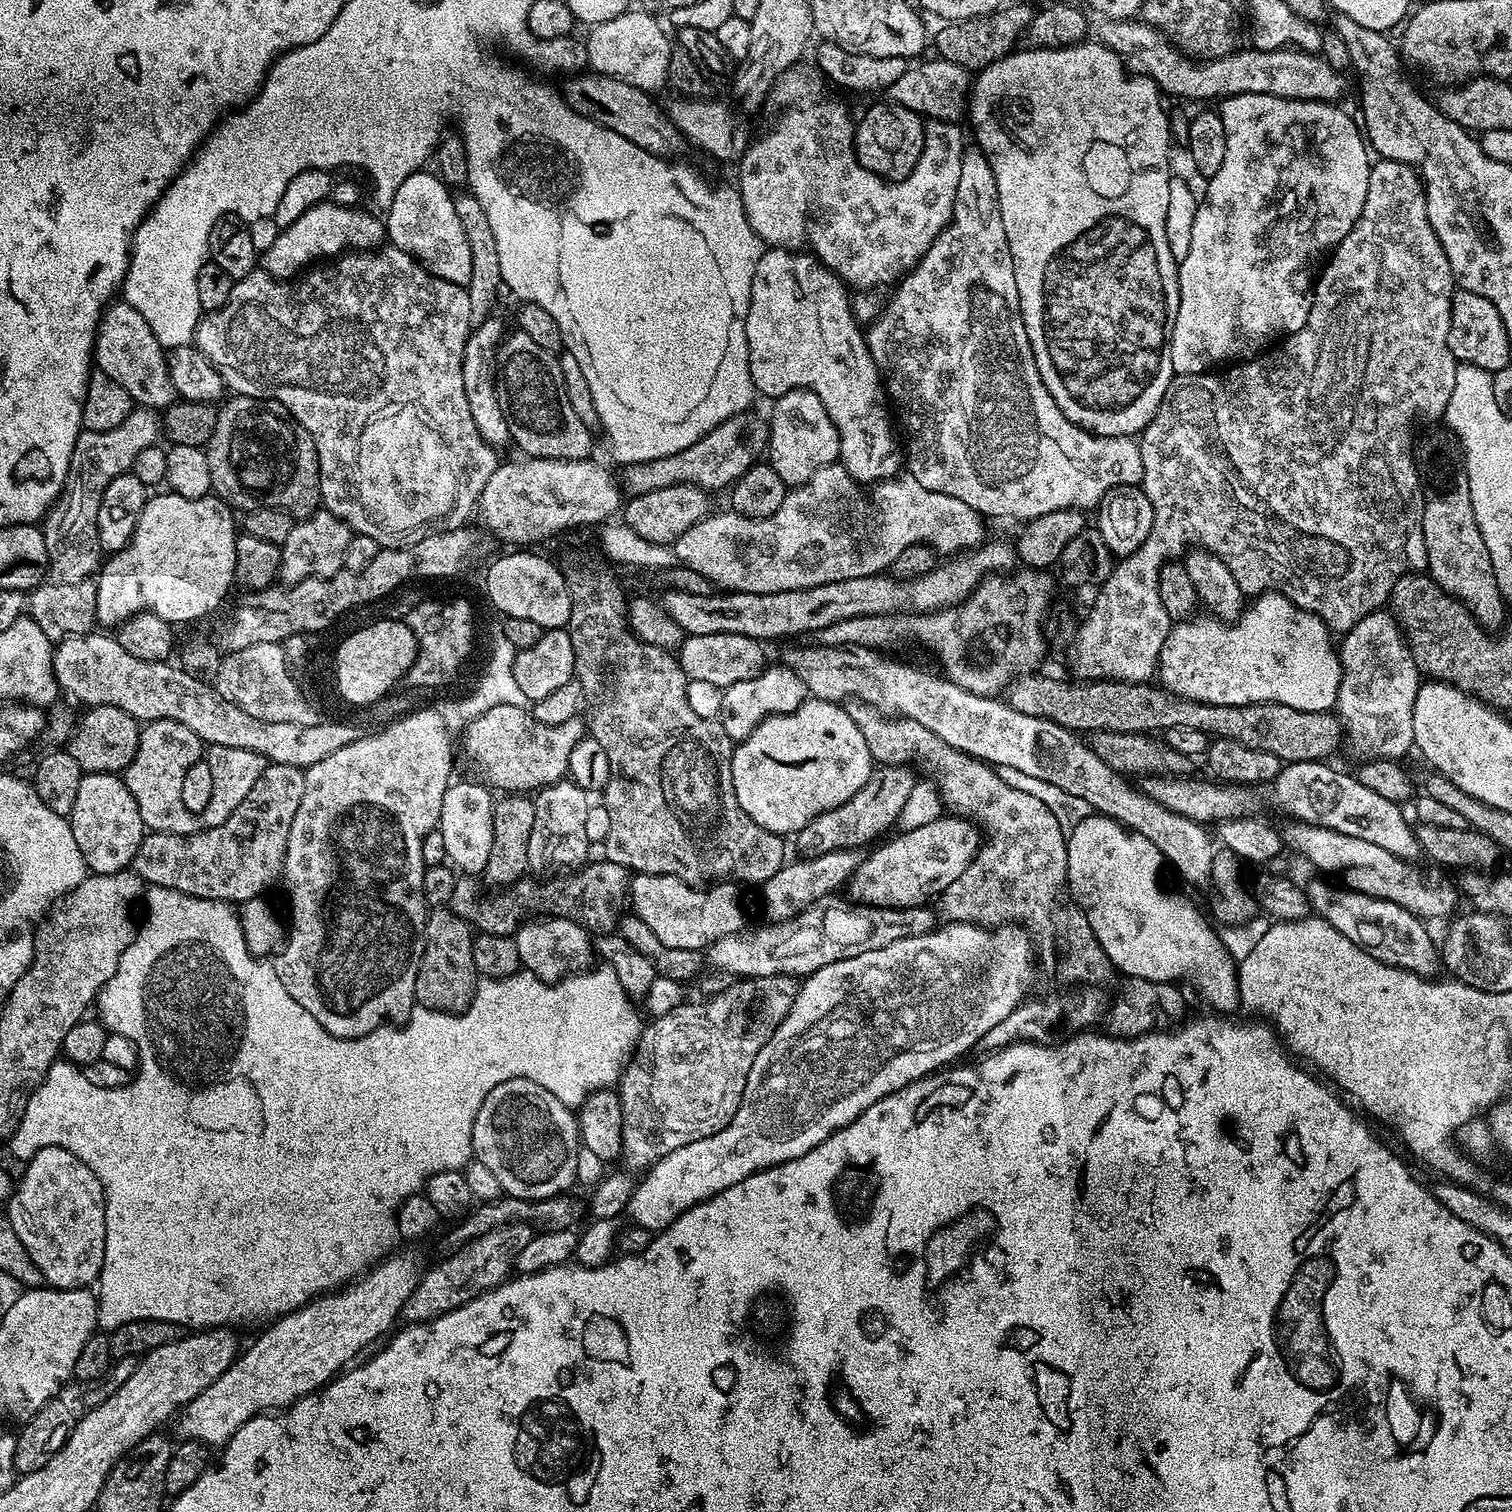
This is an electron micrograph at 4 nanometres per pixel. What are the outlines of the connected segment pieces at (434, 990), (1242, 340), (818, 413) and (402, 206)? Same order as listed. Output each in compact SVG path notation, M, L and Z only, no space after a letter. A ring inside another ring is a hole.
M433 907L428 914L428 921L424 927L424 937L426 939L426 952L421 953L420 964L416 967L416 998L415 1003L425 1008L434 1008L438 1012L463 1012L476 993L478 983L478 973L474 966L472 957L472 942L474 939L474 929L471 924L458 918L451 907Z
M1247 92L1229 96L1223 104L1223 107L1219 107L1218 113L1225 124L1225 160L1218 172L1207 181L1208 189L1203 189L1203 199L1197 206L1197 213L1194 216L1189 253L1186 254L1185 260L1178 264L1180 301L1170 346L1172 371L1176 376L1198 376L1207 373L1215 369L1212 367L1215 366L1216 360L1236 362L1241 358L1255 357L1263 353L1273 342L1302 330L1302 326L1306 326L1306 318L1310 314L1312 305L1314 273L1317 271L1316 259L1320 255L1323 257L1331 253L1340 245L1342 238L1350 234L1354 222L1358 222L1358 214L1362 214L1362 206L1366 206L1366 190L1372 169L1370 159L1368 160L1370 148L1361 125L1357 121L1356 125L1342 109L1335 108L1335 103L1322 100L1288 100L1285 96Z
M793 388L785 396L775 397L768 426L768 451L766 453L767 463L782 478L782 482L787 486L804 484L822 466L837 463L840 454L840 439L838 430L826 412L826 406L818 398L818 394L808 388Z
M414 176L414 178L410 178L402 186L396 202L391 202L391 206L387 209L384 220L387 239L393 247L410 253L417 261L423 264L429 273L436 277L442 277L443 280L454 282L469 279L471 274L471 250L464 228L456 222L454 210L452 210L452 206L448 202L442 208L440 206L432 206L426 200L426 196L420 194L420 190L422 190L422 184L420 182L422 180L426 180L426 176Z

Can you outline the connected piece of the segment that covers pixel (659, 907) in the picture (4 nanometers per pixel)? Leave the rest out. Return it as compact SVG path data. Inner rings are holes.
M649 872L635 873L627 885L628 904L633 915L651 928L658 940L668 948L701 951L724 936L737 935L744 927L744 912L740 902L739 885L719 881L699 888L685 884L668 886L670 878Z

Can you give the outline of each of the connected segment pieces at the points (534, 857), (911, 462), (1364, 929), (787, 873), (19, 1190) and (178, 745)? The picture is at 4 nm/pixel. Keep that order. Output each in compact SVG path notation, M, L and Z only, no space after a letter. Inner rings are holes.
M571 778L556 780L535 793L534 830L530 830L528 847L528 872L552 872L555 868L576 868L589 859L590 841L586 838L586 810L590 803L589 793L579 788Z
M979 146L965 147L964 157L962 158L962 174L958 177L958 194L954 202L954 210L952 211L952 220L943 228L938 234L936 241L930 246L930 250L926 250L924 256L919 257L916 262L915 268L907 273L899 281L900 289L897 290L893 296L892 301L888 304L888 309L881 311L876 319L871 321L870 327L866 332L866 339L868 341L868 349L874 358L874 362L880 368L882 383L886 389L887 395L896 399L896 408L900 411L900 420L904 423L904 428L908 431L908 448L906 444L906 468L914 479L922 482L922 486L926 486L926 490L934 490L941 492L947 496L958 498L962 502L966 502L968 506L975 509L976 512L983 514L985 517L991 516L1017 516L1020 522L1027 522L1038 518L1042 514L1050 514L1054 510L1062 508L1078 508L1081 510L1088 510L1088 507L1099 505L1104 495L1114 487L1120 485L1139 485L1144 479L1144 471L1142 470L1142 454L1140 453L1139 443L1130 436L1098 436L1094 432L1089 432L1087 428L1082 428L1080 425L1070 422L1070 418L1066 418L1066 414L1062 414L1062 410L1058 406L1058 402L1054 402L1054 398L1050 394L1050 390L1044 385L1044 379L1040 377L1040 371L1036 365L1036 355L1032 349L1032 343L1028 337L1028 331L1024 325L1024 316L1020 313L1020 295L1018 294L1018 282L1014 274L1014 262L1010 254L1010 242L1006 242L1006 226L1002 226L1002 210L1000 209L1000 199L998 198L998 186L994 178L994 170L990 166L990 162L986 158L986 154L980 149Z
M1312 880L1306 884L1308 902L1317 915L1334 926L1334 930L1338 930L1346 938L1350 938L1350 942L1360 945L1374 959L1382 960L1385 964L1406 968L1429 978L1439 973L1436 971L1442 968L1442 952L1437 941L1436 944L1432 941L1432 936L1428 933L1429 925L1421 917L1389 900L1354 892L1324 880Z
M836 848L821 856L789 859L778 870L778 874L766 878L766 882L759 885L760 900L764 903L765 914L769 916L767 919L772 922L793 920L810 906L814 906L814 902L818 902L823 896L833 895L837 890L843 889L852 876L852 856L853 849Z
M58 1146L40 1148L23 1165L24 1173L15 1181L11 1195L6 1200L8 1221L22 1242L26 1254L34 1262L45 1281L53 1288L82 1288L99 1281L106 1242L106 1218L104 1217L104 1187L102 1182L70 1150Z
M149 720L141 727L138 748L132 761L124 767L122 779L126 790L134 798L145 829L183 836L197 831L194 826L196 813L186 810L182 802L182 778L186 778L186 770L190 770L190 766L194 766L201 759L202 741L198 738L198 734L194 734L194 730L190 730L190 726L182 726L182 722L173 720Z

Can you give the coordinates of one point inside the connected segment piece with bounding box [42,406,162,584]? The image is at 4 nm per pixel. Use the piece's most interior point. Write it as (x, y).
(74, 553)

